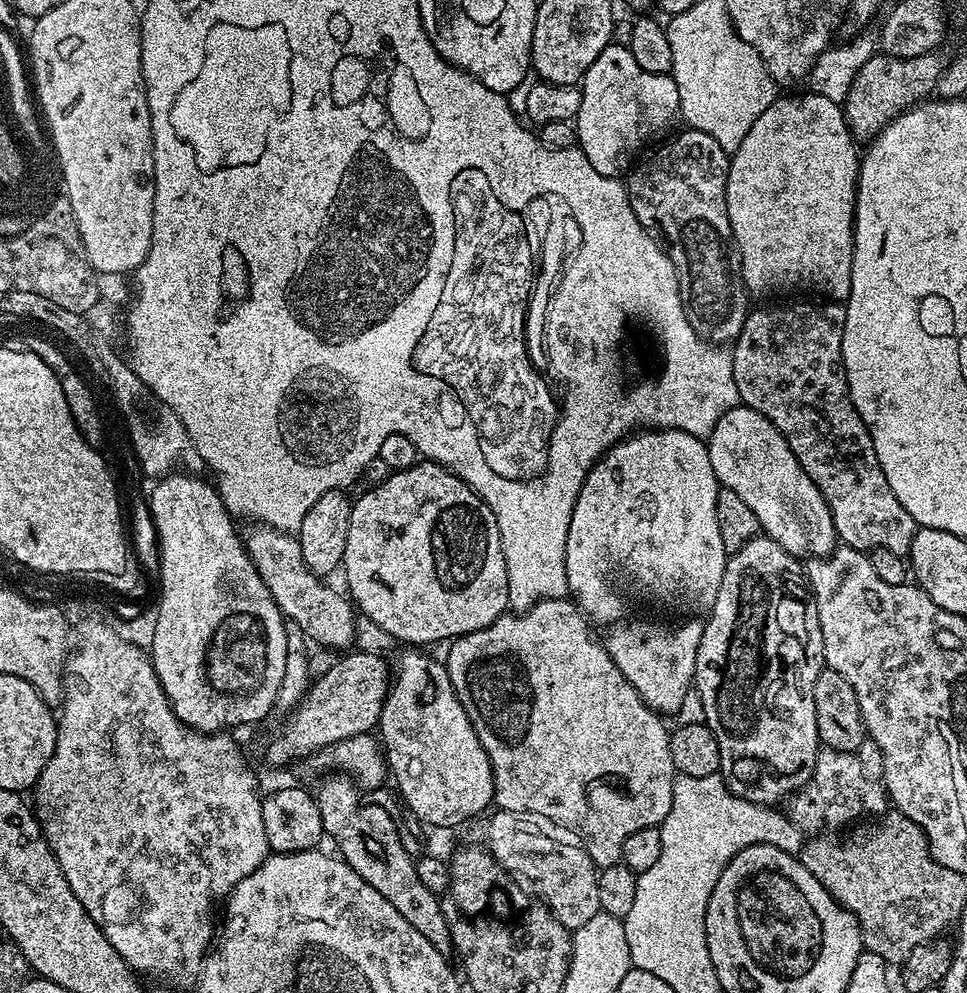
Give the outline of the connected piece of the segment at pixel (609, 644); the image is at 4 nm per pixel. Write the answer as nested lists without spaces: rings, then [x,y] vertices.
[[[688,618],[685,624],[677,628],[663,628],[660,624],[647,624],[644,620],[632,620],[616,622],[611,625],[608,637],[603,637],[602,643],[614,666],[622,670],[626,682],[638,690],[638,694],[645,700],[649,708],[657,714],[676,714],[686,699],[688,692],[693,691],[696,678],[696,659],[698,658],[698,646],[702,642],[704,633],[704,620],[700,618]]]

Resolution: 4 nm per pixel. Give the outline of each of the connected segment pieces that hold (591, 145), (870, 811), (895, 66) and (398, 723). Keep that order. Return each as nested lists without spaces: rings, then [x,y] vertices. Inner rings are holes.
[[[608,43],[602,54],[598,54],[600,96],[596,96],[592,120],[584,124],[584,142],[578,147],[584,151],[586,158],[590,158],[590,166],[594,166],[598,174],[619,177],[637,159],[636,151],[643,144],[662,135],[678,120],[680,103],[678,86],[671,75],[650,74],[642,70],[642,66],[634,62],[634,54],[630,54],[628,47],[623,43],[616,43]]]
[[[824,746],[816,755],[816,765],[812,777],[799,792],[787,801],[786,815],[800,827],[801,832],[824,834],[829,830],[840,830],[845,826],[855,825],[865,818],[875,818],[881,815],[889,804],[888,792],[884,789],[883,783],[877,777],[866,774],[866,770],[862,770],[862,762],[858,762],[855,752],[839,752]]]
[[[939,51],[928,52],[914,58],[896,58],[877,54],[858,71],[850,86],[848,97],[842,103],[844,116],[853,137],[875,138],[894,118],[931,97],[943,74],[946,60]]]
[[[408,646],[403,649],[404,653],[400,656],[400,665],[395,665],[394,672],[400,677],[395,677],[394,683],[389,687],[388,697],[384,700],[384,705],[380,711],[380,723],[378,725],[378,739],[384,749],[384,758],[388,762],[388,770],[391,779],[396,779],[396,788],[400,791],[400,796],[408,806],[407,811],[417,816],[425,825],[433,824],[436,828],[452,828],[455,824],[464,824],[467,820],[475,818],[479,812],[487,813],[494,804],[494,778],[492,777],[492,767],[490,758],[486,750],[482,750],[482,742],[478,742],[478,734],[474,734],[474,726],[470,726],[470,718],[466,718],[466,710],[462,710],[462,702],[454,694],[454,686],[448,677],[447,667],[440,664],[432,656],[427,656],[427,651],[421,650],[416,646]]]

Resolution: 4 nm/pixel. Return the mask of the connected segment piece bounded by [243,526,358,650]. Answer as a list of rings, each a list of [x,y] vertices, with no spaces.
[[[252,526],[243,537],[244,547],[254,562],[262,582],[270,590],[280,613],[304,633],[309,641],[317,640],[328,648],[348,650],[356,639],[357,609],[343,591],[335,592],[321,577],[315,576],[302,558],[302,546],[295,535],[276,528]]]

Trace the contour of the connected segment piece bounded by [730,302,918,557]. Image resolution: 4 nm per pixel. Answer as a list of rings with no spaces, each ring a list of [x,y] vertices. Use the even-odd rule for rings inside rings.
[[[840,302],[812,303],[816,304],[792,304],[789,308],[768,308],[765,312],[749,311],[738,338],[730,348],[732,365],[734,366],[734,386],[738,386],[740,404],[745,408],[753,408],[758,414],[765,416],[780,431],[782,438],[786,438],[794,458],[798,458],[802,470],[806,470],[806,474],[810,474],[814,486],[818,486],[818,490],[826,498],[826,502],[830,506],[830,514],[834,518],[836,535],[841,545],[865,554],[871,554],[875,548],[885,548],[886,550],[894,550],[894,554],[907,557],[910,546],[914,542],[914,534],[918,525],[916,520],[906,510],[906,506],[902,506],[902,502],[898,502],[898,498],[894,498],[894,490],[890,490],[890,482],[886,482],[886,474],[878,462],[878,454],[874,454],[874,442],[870,438],[868,428],[862,422],[862,418],[850,398],[844,359],[842,358],[842,334],[844,333],[844,323],[846,322],[846,307]]]

